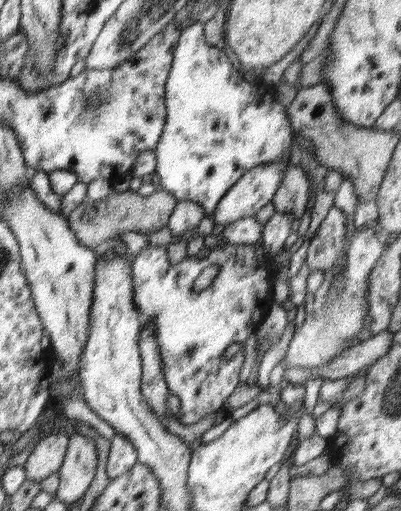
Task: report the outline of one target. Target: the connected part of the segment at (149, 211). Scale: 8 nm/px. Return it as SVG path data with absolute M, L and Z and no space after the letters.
M128 190L125 193L114 193L104 201L84 199L72 212L67 215L69 228L75 233L76 239L91 250L102 241L118 237L127 231L147 233L159 230L167 225L171 213L176 209L177 200L172 194L160 190L149 197L140 197L136 192Z

